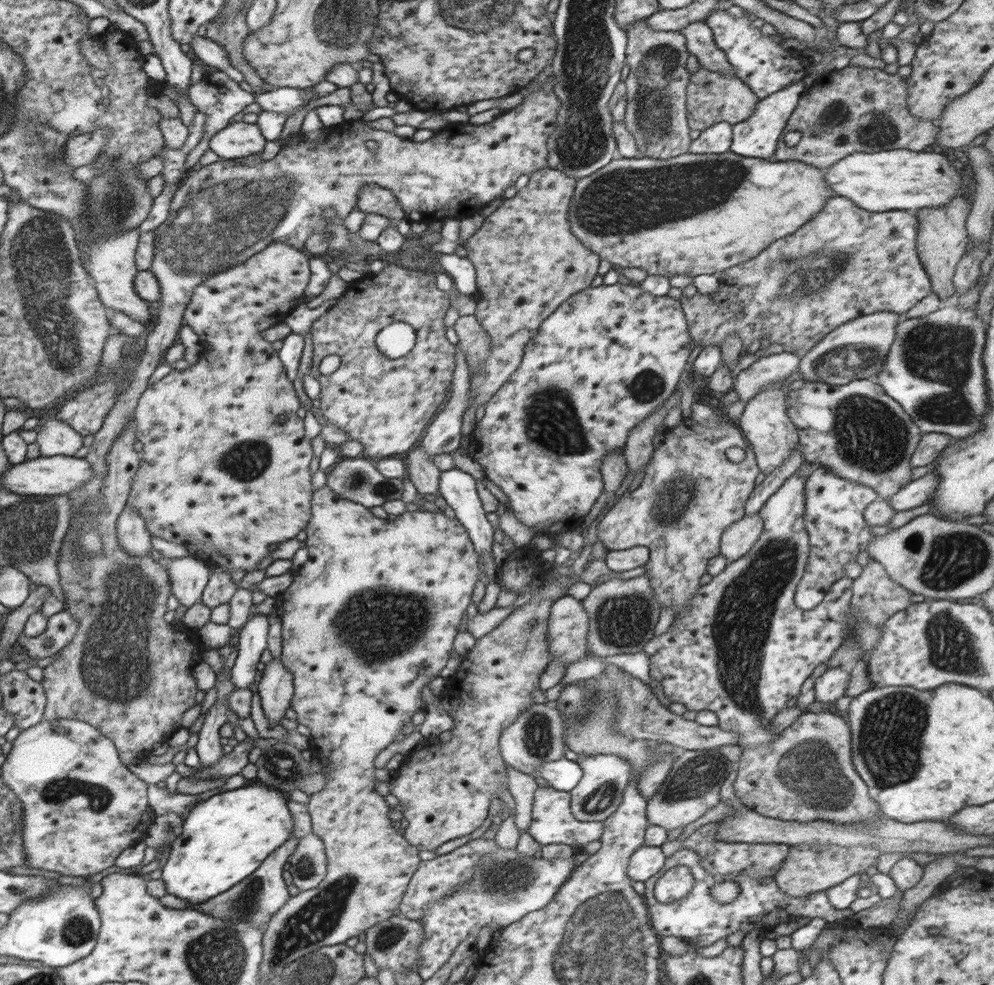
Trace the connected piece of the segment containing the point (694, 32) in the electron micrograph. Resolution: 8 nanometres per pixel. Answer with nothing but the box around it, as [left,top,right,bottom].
[679,21,737,76]

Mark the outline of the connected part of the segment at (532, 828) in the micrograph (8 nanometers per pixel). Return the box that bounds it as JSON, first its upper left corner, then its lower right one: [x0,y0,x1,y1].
[527,787,604,848]

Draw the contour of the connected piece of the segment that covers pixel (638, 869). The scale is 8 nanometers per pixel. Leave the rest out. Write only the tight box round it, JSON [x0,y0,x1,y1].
[627,845,665,882]

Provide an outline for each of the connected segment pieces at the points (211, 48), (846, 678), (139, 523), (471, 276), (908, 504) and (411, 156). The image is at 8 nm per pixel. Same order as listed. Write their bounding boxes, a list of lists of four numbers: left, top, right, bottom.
[[190,35,245,83],[815,667,851,705],[117,505,150,555],[437,255,478,300],[888,473,939,511],[68,75,562,514]]

